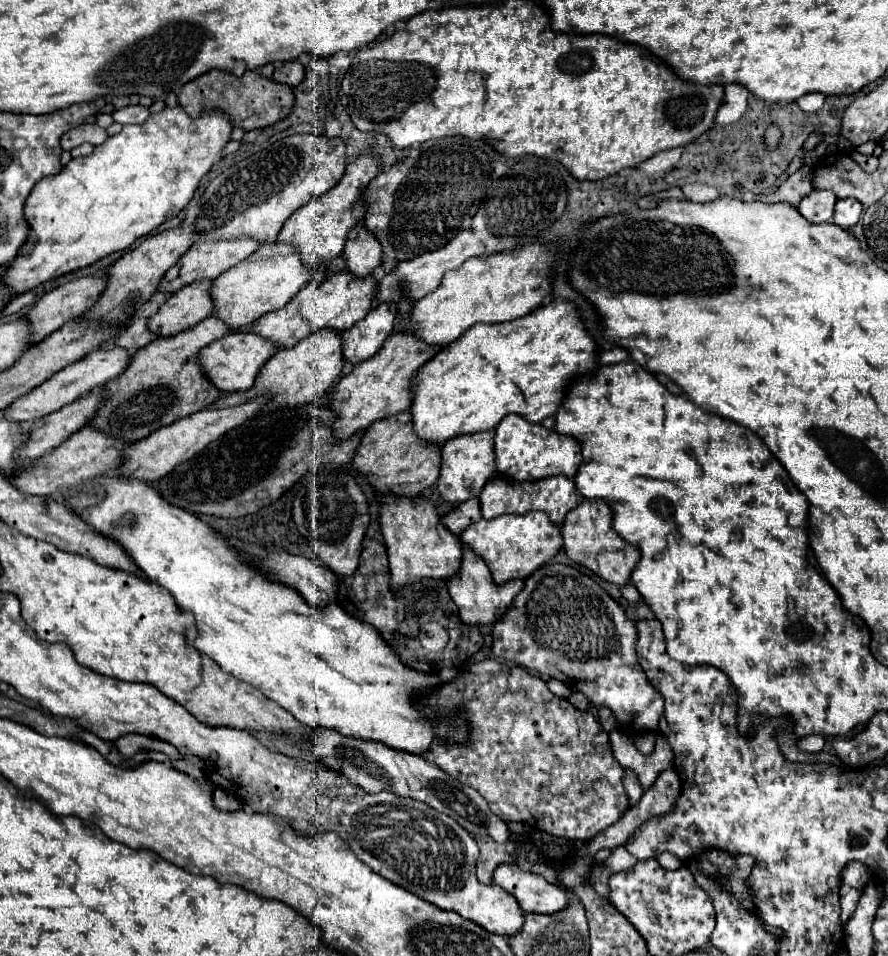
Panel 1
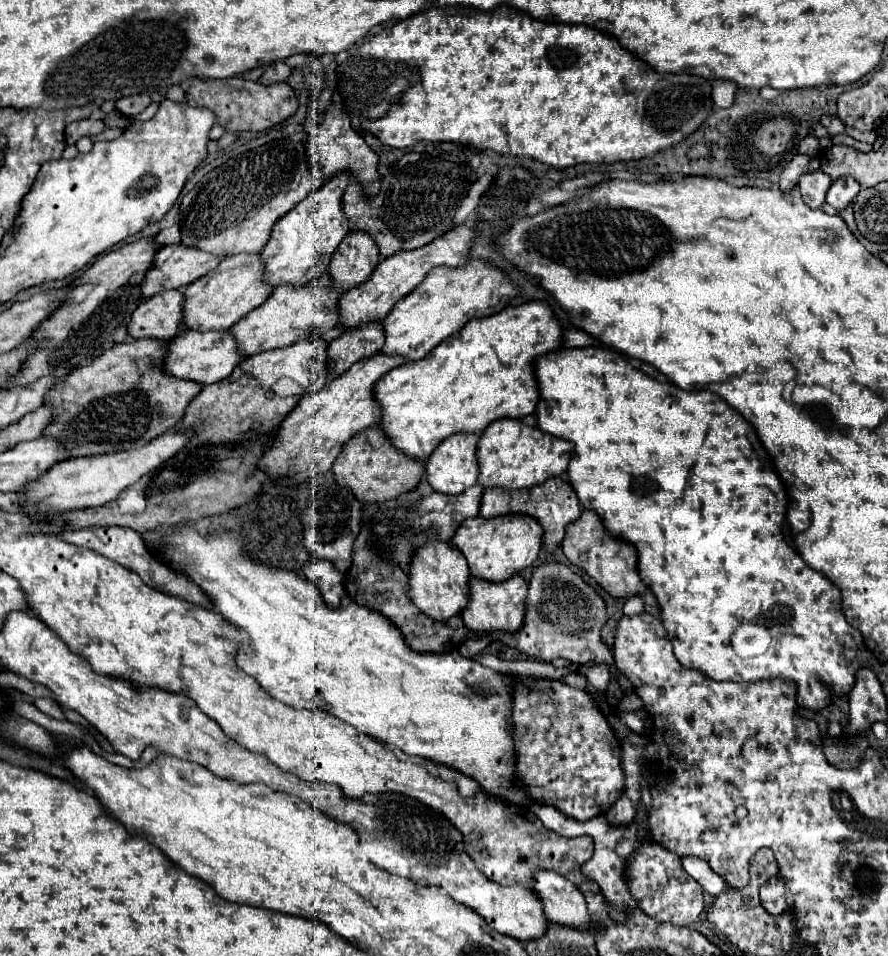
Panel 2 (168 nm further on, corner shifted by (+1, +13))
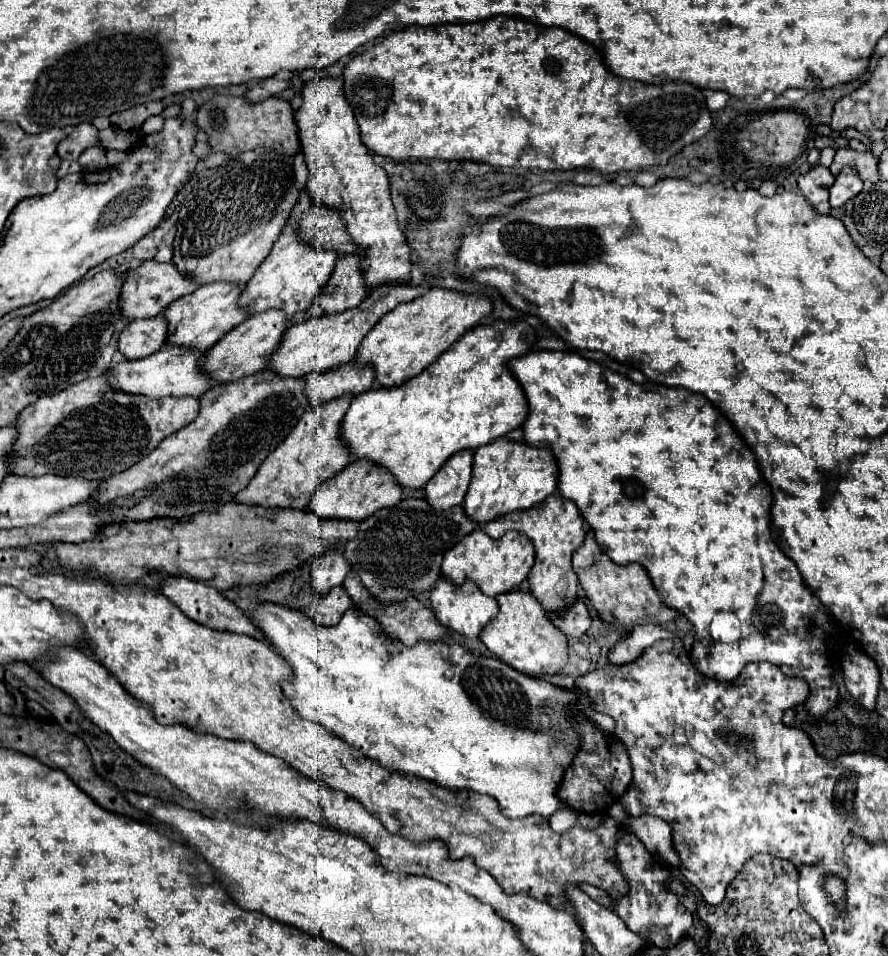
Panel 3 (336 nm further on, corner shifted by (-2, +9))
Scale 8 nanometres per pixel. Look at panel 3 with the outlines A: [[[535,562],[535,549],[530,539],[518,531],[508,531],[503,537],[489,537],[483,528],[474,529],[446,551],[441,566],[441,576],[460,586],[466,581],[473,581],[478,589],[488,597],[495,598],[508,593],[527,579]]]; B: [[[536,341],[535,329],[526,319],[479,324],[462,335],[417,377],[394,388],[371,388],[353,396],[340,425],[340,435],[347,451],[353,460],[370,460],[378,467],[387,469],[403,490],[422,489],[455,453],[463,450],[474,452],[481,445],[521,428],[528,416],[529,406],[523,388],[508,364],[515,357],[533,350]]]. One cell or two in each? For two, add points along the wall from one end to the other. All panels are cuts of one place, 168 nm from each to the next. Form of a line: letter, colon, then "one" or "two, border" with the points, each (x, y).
A: one
B: one

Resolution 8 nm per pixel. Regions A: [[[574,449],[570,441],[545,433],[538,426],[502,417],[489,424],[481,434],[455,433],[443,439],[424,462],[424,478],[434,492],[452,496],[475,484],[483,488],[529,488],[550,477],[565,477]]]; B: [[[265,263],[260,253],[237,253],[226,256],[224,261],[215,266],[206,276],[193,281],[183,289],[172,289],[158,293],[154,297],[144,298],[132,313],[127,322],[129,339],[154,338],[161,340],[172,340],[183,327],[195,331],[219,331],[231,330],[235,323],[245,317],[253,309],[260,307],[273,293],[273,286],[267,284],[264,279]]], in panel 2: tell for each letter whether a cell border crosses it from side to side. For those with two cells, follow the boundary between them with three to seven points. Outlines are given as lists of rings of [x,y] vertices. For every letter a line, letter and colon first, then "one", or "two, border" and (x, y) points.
A: two, border (480, 434), (476, 451), (478, 483)
B: two, border (182, 289), (181, 292), (185, 299), (182, 309), (183, 326)

